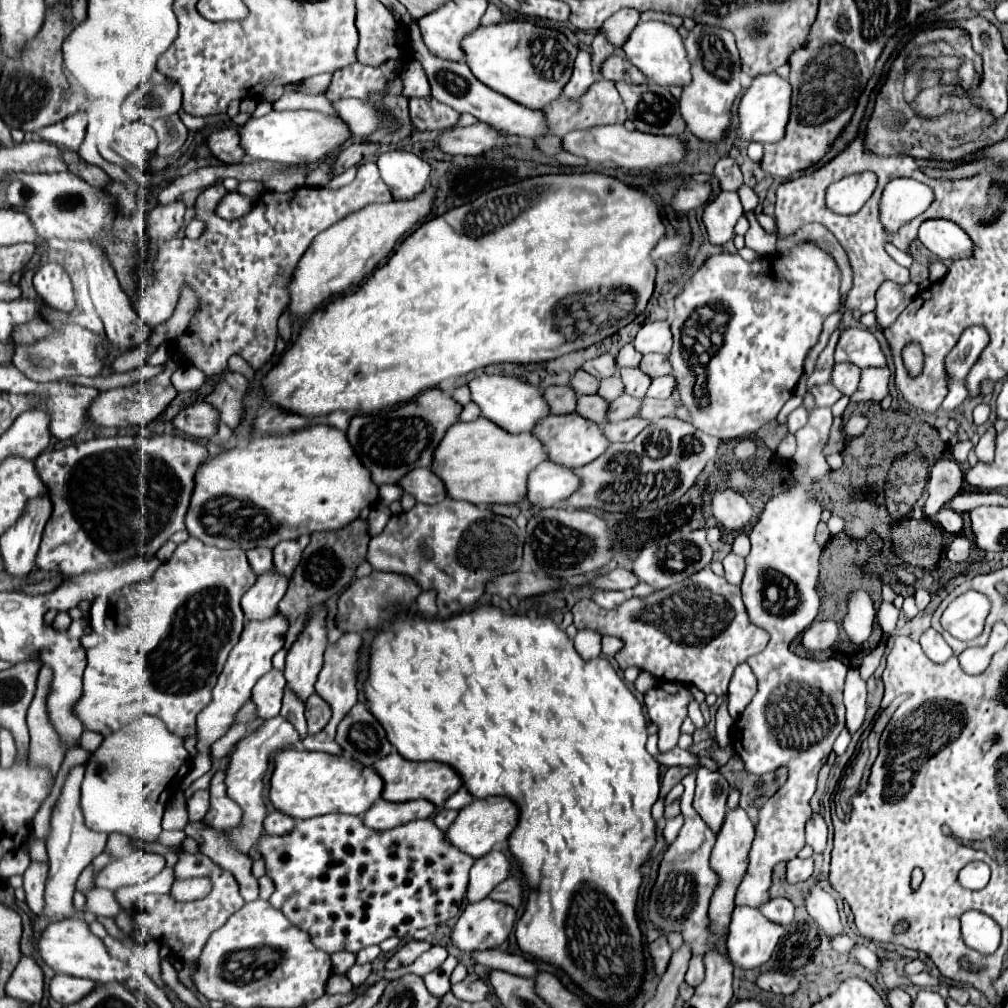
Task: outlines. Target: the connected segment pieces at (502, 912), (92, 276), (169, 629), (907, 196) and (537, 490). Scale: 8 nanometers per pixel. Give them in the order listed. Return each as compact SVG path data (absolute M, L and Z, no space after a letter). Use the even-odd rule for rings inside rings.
M486 897L478 903L466 905L450 933L450 939L466 953L496 949L508 939L514 921L516 911L510 905Z
M74 243L72 251L80 251L80 255L84 259L86 277L88 277L88 283L90 283L90 297L94 301L94 307L96 307L100 319L104 321L104 329L106 329L106 335L112 341L112 345L134 347L138 343L144 343L148 339L150 327L146 323L142 323L142 319L138 319L136 309L132 307L128 295L120 289L120 283L118 283L118 279L112 271L110 263L106 263L106 259L102 257L102 251L92 247L90 243Z
M190 537L188 541L180 543L172 555L170 561L162 563L154 575L152 581L142 581L142 583L134 583L124 587L122 591L116 593L112 607L114 607L114 621L116 621L116 629L110 635L104 635L104 639L100 639L100 643L92 649L88 649L88 665L84 671L84 695L82 699L76 703L76 715L78 719L84 723L84 729L88 731L96 731L100 735L110 735L118 729L122 729L126 723L130 723L130 719L136 719L140 715L154 715L158 719L162 719L168 727L170 733L186 739L186 737L196 737L196 715L210 703L212 699L212 689L214 683L218 681L218 675L222 673L222 667L226 663L228 653L232 651L232 647L238 643L240 633L242 633L242 623L244 623L244 615L242 615L242 607L240 607L240 599L242 595L256 583L256 575L252 573L252 567L246 559L246 551L242 549L218 549L212 545L204 545L200 539ZM158 673L166 673L166 693L162 693L160 689L160 677Z
M898 177L892 179L880 197L880 223L888 235L896 233L904 223L924 213L934 199L934 193L924 183Z
M542 461L528 475L528 501L540 509L556 507L578 489L580 479L572 469Z

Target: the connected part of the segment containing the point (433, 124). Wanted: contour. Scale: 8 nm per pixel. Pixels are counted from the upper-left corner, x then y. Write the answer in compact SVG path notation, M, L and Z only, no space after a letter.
M432 97L410 99L410 121L418 133L440 131L440 129L454 127L460 121L460 113Z

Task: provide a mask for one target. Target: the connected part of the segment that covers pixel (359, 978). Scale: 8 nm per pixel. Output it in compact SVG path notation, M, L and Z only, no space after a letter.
M364 963L364 965L352 965L352 969L348 969L346 977L356 985L356 983L362 983L370 977L372 973L372 965L370 963Z

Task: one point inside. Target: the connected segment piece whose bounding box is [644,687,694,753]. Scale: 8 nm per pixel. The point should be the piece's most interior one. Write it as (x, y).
(668, 711)

